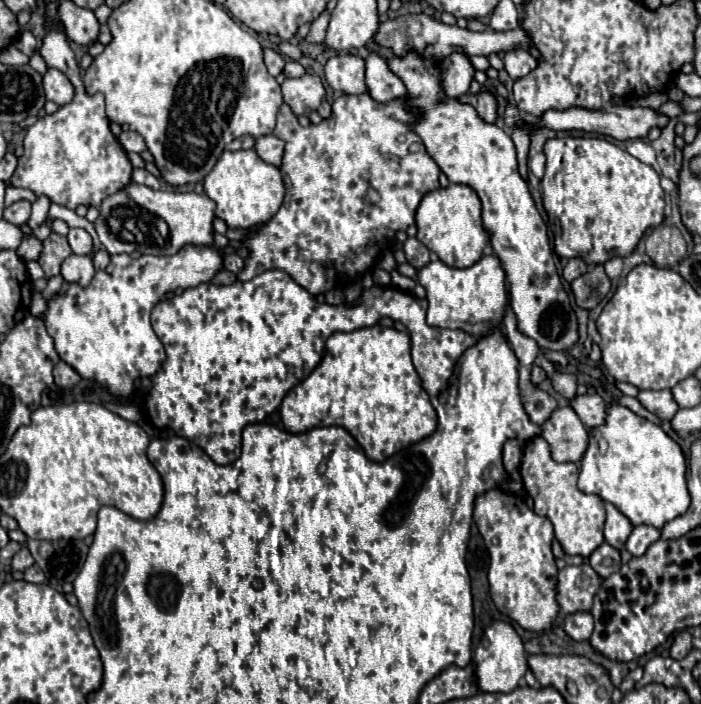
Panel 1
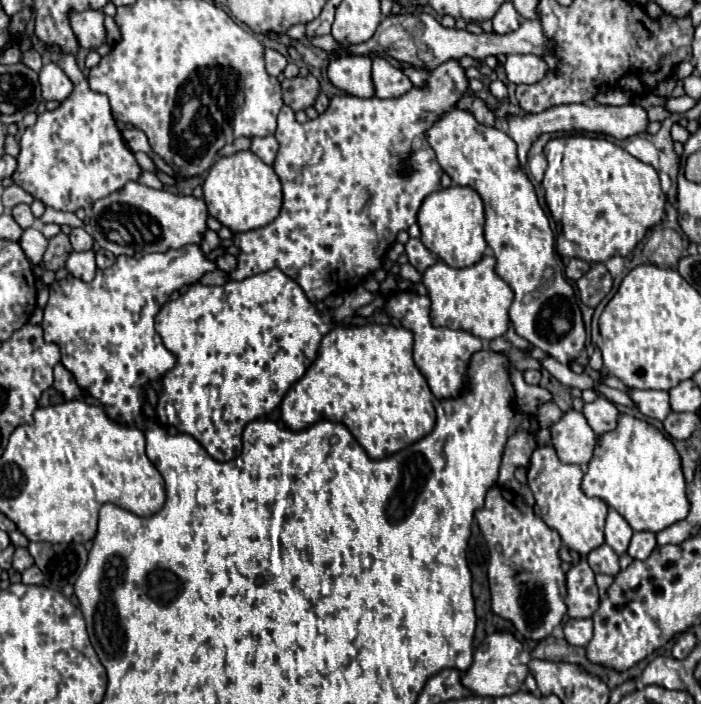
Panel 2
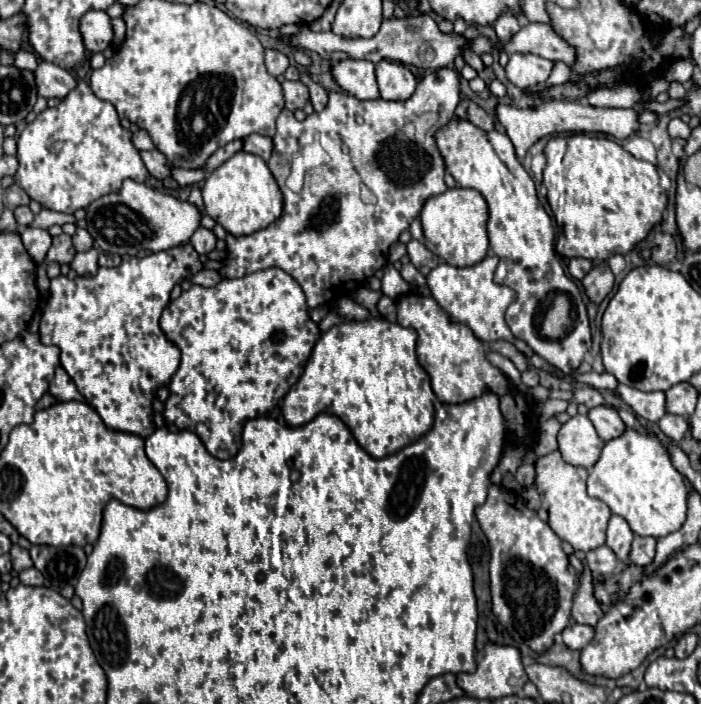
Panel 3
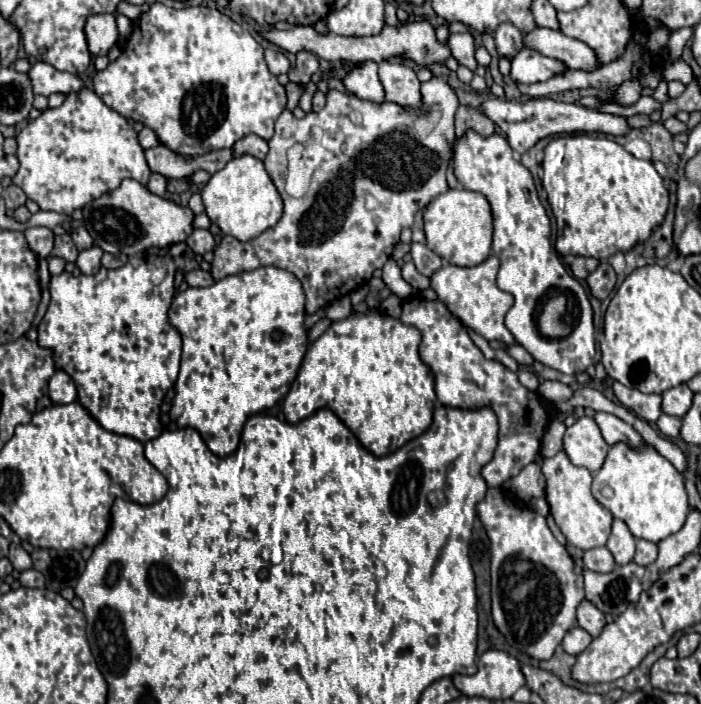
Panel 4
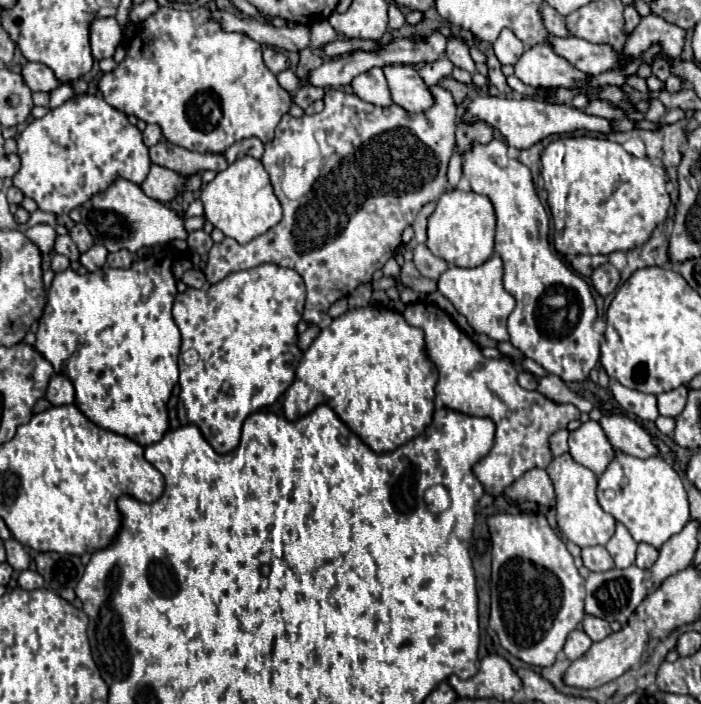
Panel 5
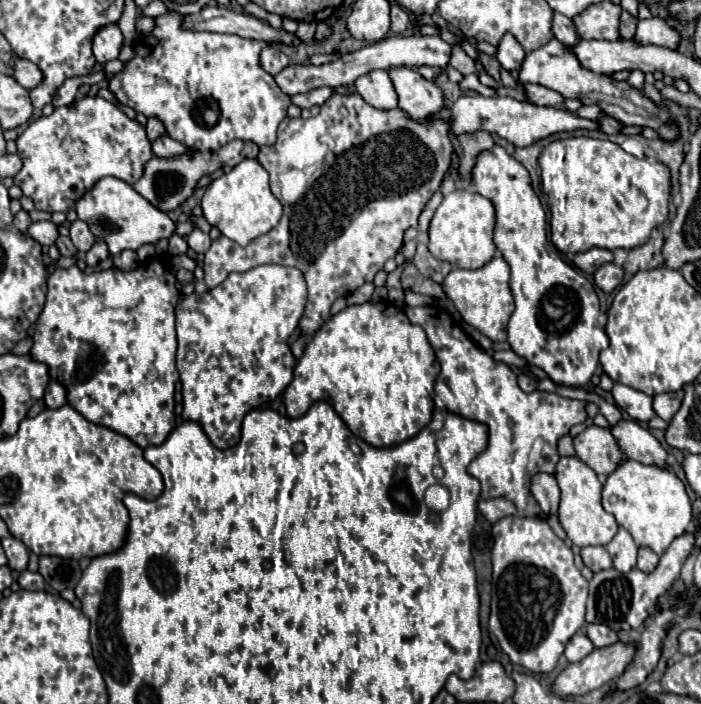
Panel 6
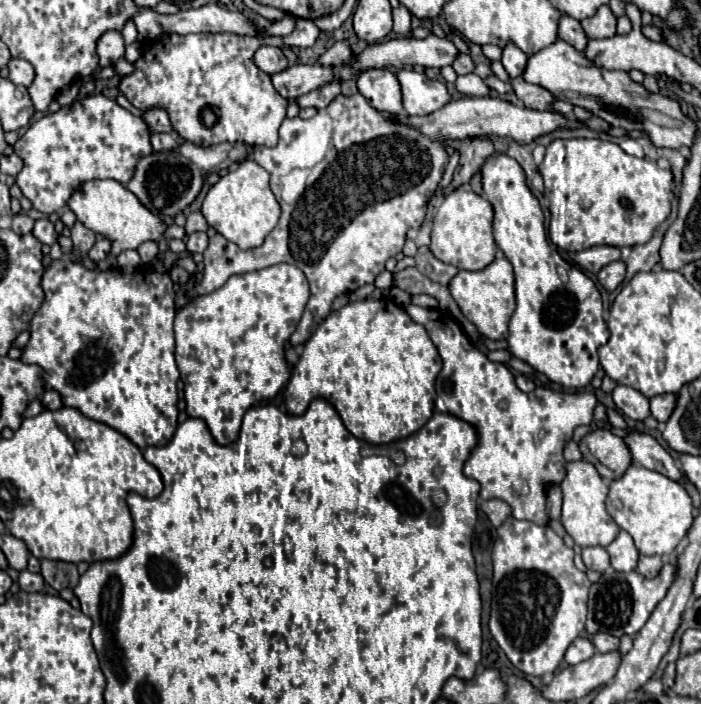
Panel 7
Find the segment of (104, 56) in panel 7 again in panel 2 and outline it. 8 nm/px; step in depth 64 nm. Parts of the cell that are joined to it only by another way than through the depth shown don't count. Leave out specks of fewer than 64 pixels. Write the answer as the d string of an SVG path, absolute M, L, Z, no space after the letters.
M84 10L84 12L70 12L68 20L72 24L72 32L82 48L94 50L104 44L106 30L104 30L104 14L98 10Z

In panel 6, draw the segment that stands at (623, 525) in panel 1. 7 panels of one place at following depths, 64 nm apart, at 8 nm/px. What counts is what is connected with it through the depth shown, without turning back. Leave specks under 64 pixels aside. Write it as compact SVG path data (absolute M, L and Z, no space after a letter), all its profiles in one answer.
M618 528L618 534L606 544L606 550L610 552L614 560L614 568L620 572L628 572L636 566L636 552L638 546L634 544L630 532L626 528Z

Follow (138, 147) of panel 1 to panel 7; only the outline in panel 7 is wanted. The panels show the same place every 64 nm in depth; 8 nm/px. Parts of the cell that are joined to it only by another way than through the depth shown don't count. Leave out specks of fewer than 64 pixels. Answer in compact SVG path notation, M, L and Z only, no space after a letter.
M156 108L156 110L150 110L144 114L144 122L148 124L150 132L172 132L172 126L170 126L170 118L164 110Z

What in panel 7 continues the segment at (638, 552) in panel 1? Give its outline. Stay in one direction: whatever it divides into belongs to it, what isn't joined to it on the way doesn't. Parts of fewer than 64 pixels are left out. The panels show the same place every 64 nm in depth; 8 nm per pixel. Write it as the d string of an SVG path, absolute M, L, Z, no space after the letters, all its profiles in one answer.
M640 556L638 560L638 572L646 578L654 578L662 568L662 558L660 556Z

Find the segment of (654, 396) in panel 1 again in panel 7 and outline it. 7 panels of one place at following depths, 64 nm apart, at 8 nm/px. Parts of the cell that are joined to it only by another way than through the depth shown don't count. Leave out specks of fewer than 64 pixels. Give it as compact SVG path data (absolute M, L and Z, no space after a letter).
M618 384L612 392L616 410L622 412L624 416L628 416L630 420L644 420L650 416L650 406L648 406L648 398L642 392L636 392L630 386L622 386Z

